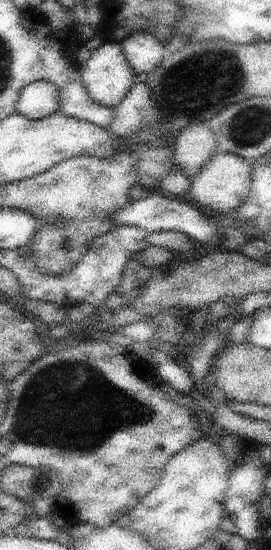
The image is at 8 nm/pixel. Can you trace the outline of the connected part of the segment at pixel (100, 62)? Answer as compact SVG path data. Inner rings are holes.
M116 41L102 42L91 51L81 74L89 96L107 108L117 108L136 83L136 72Z

